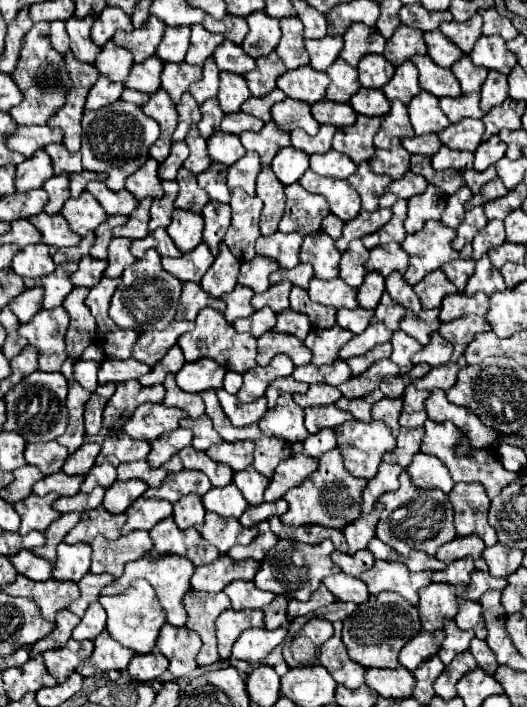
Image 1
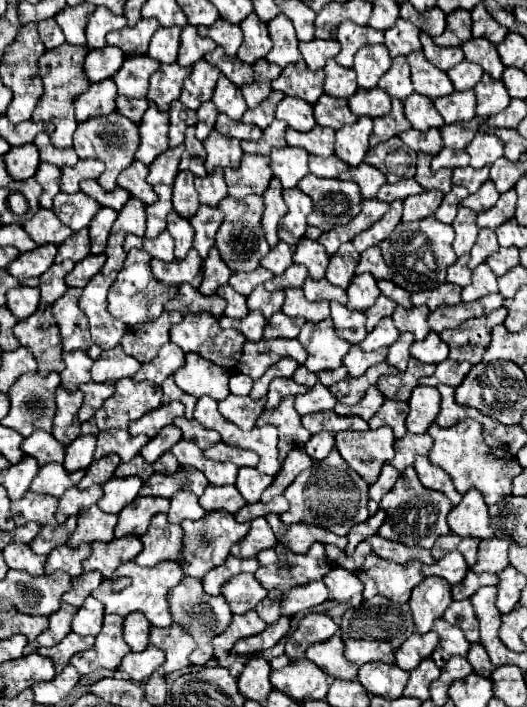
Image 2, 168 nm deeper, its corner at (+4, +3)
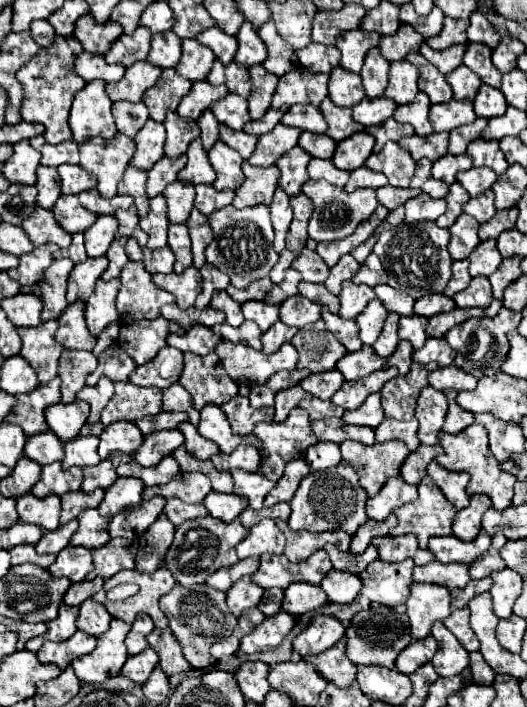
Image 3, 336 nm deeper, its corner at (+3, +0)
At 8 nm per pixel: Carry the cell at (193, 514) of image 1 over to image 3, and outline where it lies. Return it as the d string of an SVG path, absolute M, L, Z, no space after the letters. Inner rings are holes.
M168 499L166 507L164 507L164 515L170 519L172 525L180 525L188 519L196 519L196 517L204 517L208 515L208 509L200 503L200 505L188 505L184 501L178 499Z

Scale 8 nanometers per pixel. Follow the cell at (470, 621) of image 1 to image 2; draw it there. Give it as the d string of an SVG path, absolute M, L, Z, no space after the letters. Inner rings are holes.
M461 600L461 602L451 602L451 606L445 610L443 618L449 624L459 626L465 632L465 638L469 642L479 642L479 630L477 630L477 616L473 610L471 600Z

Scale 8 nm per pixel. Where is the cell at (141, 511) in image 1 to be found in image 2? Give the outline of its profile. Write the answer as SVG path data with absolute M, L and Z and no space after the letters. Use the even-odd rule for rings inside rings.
M137 496L131 504L127 504L119 512L119 522L115 526L115 538L123 538L127 534L133 536L143 536L149 520L159 514L169 510L169 500L167 498L145 498Z

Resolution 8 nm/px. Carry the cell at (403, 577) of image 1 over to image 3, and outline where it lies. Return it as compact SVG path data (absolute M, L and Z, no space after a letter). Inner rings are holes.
M380 559L370 563L368 569L360 575L364 583L362 595L386 607L404 605L410 595L412 569L414 569L414 561L410 559L402 563L386 563Z

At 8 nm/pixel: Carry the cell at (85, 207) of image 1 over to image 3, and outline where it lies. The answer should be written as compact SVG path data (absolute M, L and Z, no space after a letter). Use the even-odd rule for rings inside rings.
M60 195L60 199L52 207L52 211L54 211L58 225L64 231L68 231L70 235L82 233L96 221L96 215L80 205L78 195Z

